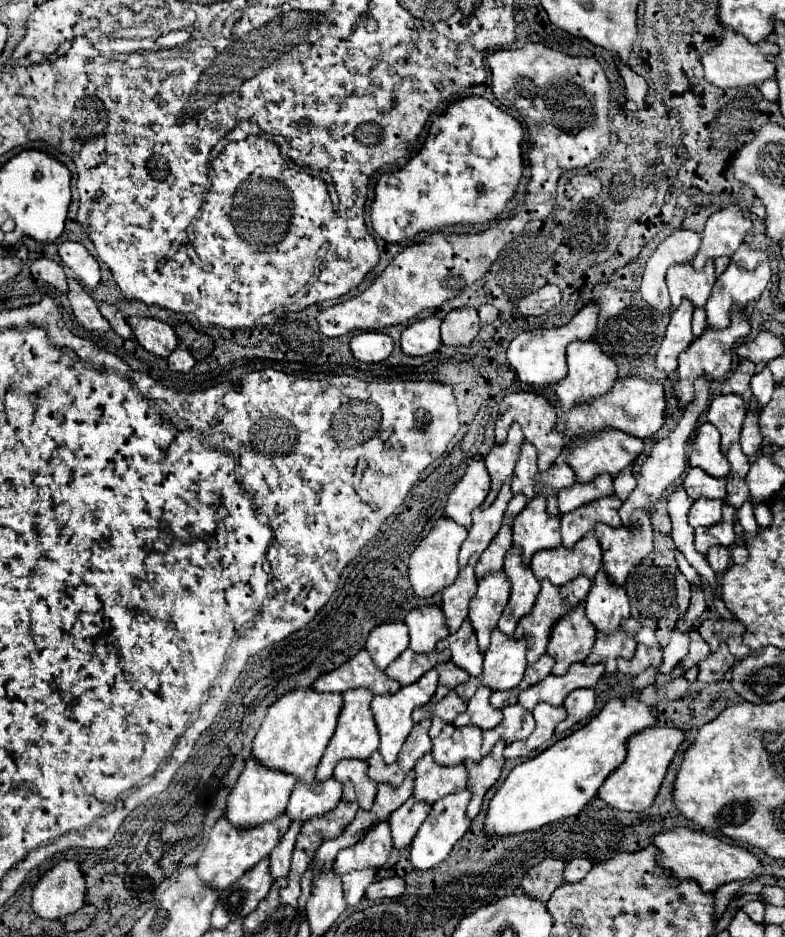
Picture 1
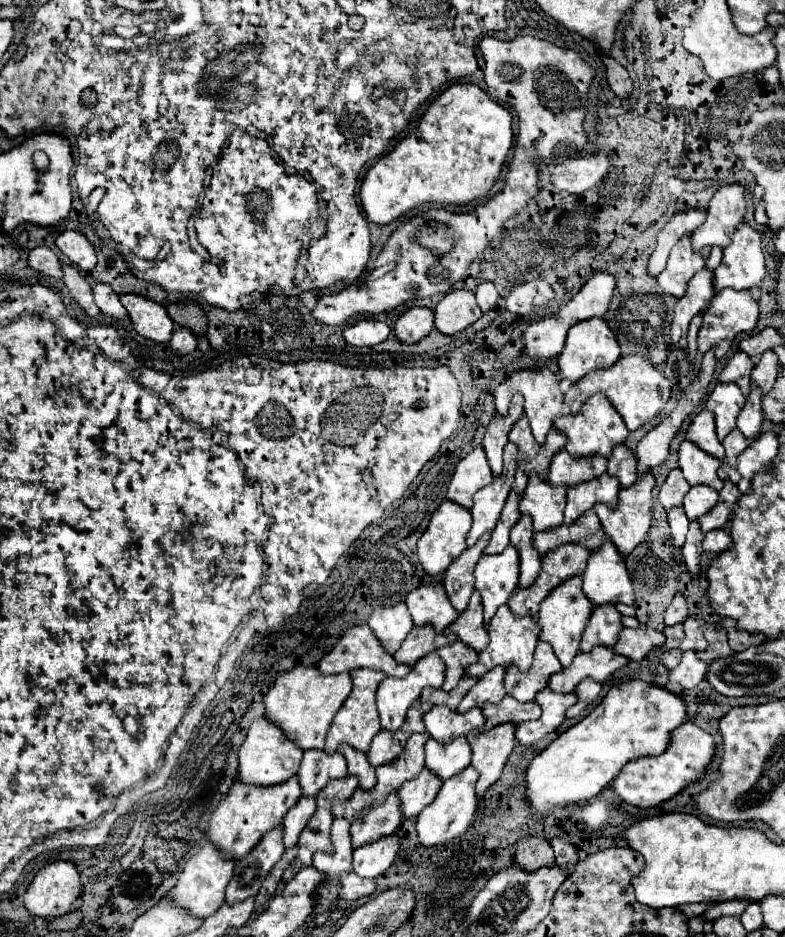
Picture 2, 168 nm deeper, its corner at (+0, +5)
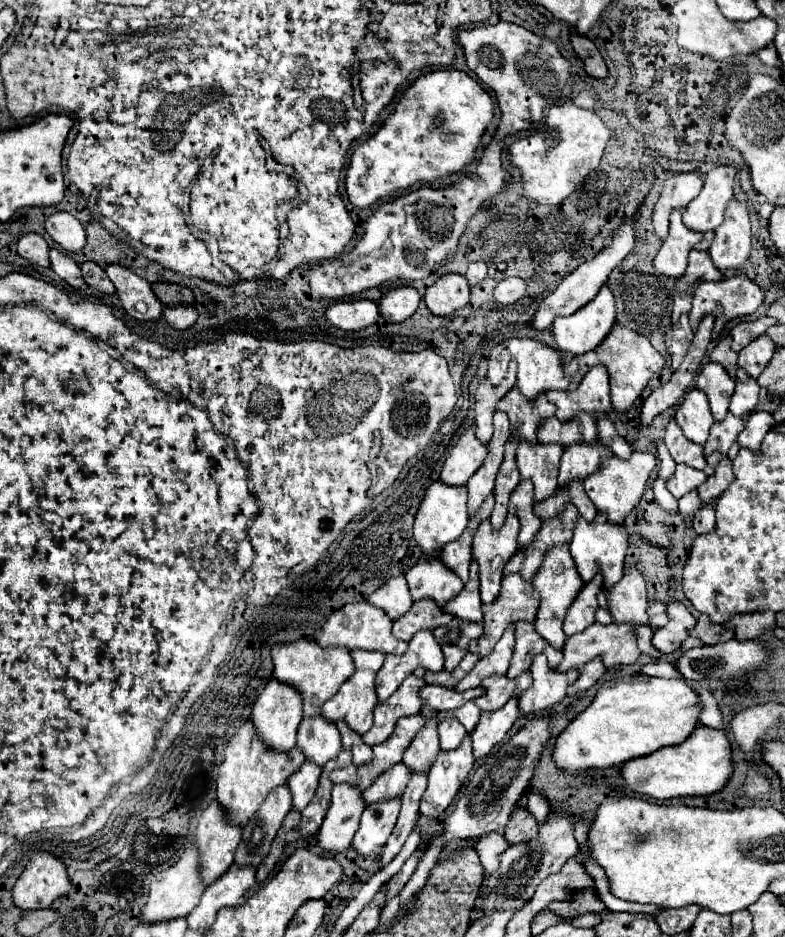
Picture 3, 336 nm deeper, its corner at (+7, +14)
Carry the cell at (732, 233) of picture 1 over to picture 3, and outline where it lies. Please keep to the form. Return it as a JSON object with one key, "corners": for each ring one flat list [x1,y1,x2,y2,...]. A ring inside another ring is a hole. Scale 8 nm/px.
{"corners":[[718,166,706,174,702,192,688,204,682,214,682,222,686,224,686,228,694,232,708,232,716,230,722,224,726,206,734,196,734,178,734,166]]}

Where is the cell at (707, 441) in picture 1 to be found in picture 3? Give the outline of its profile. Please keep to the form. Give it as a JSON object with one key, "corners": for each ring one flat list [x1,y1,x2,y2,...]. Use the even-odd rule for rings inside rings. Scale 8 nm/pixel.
{"corners":[[694,388,684,396,680,408,676,410,676,422,688,440,692,440,700,446,706,444,708,432,710,432,710,426,714,424,714,420,712,420,712,412,710,412,706,394,702,390]]}

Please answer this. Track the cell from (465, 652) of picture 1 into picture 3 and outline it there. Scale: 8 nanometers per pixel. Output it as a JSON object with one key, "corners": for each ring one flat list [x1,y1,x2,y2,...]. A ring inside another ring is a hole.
{"corners":[[472,560,470,564,470,580,462,588,462,592,450,600,450,604,444,606,444,612,458,616,464,622,482,622,482,612,480,612,480,592,478,592,478,564]]}

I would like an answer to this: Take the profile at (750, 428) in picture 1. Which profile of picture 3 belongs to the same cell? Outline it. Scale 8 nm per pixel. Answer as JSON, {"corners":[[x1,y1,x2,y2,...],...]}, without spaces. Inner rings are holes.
{"corners":[[738,368,736,390,730,400,730,412,734,416,746,418,750,412,754,412,754,408,758,404,758,394,760,394,758,382,752,376,748,376,742,368]]}

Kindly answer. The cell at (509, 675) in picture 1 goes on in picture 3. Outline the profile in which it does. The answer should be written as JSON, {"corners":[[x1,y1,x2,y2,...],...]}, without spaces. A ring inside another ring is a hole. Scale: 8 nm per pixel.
{"corners":[[510,574,502,580,502,590,498,594,498,598,492,604,482,604,482,612,484,612,484,634,470,644,470,652,478,654,480,658,488,656,494,648,494,644,502,638,504,630,516,622,534,622,536,616,536,608,538,608,538,594,534,592,532,584,522,580,518,574]]}

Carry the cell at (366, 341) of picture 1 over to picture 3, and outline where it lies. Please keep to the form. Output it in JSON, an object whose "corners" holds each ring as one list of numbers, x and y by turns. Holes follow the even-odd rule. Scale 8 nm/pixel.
{"corners":[[360,298,354,302,338,302,328,306,326,316,336,328,346,332,358,332,372,326,378,320,380,312,372,300]]}

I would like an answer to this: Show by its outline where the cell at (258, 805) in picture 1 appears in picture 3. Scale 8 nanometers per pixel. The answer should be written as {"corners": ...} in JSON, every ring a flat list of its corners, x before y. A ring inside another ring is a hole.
{"corners":[[270,678,264,692,254,702,250,722,254,726,256,736,268,750,290,752,294,748,298,724,302,722,302,700,298,700,298,692,294,692,288,684,278,684,274,678]]}

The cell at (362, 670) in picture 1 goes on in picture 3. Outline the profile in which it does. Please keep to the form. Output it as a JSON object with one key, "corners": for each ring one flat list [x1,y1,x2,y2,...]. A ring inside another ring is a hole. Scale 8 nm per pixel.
{"corners":[[354,602,354,604,346,604,344,608,340,608,338,612,334,612,334,616,330,616,330,620,326,620,326,624,322,626,322,634,318,638,318,644,322,648,346,648,346,650,380,650,384,654,396,654,402,656,408,648,406,642,402,640,394,640,392,632,392,620,386,620,386,614,380,608,374,608,368,602]]}

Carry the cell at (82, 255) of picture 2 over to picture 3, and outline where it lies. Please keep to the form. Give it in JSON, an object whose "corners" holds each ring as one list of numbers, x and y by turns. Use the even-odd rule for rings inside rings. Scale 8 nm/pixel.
{"corners":[[56,212,46,220,46,232,50,238,60,244,66,252,80,252,86,244,86,232,84,226,66,212]]}

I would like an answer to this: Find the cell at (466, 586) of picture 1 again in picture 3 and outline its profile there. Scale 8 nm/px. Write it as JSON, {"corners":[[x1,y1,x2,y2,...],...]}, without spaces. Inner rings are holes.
{"corners":[[488,496,488,498,486,498,486,504,482,504,482,508,478,510,478,516,474,516,474,520,468,522,466,532,464,532,458,540,454,540,454,542,446,544,446,548,442,548,440,560,444,562,446,568,450,568,454,574,458,574,458,578,460,578,462,582,468,580,468,566,470,566,470,562,472,562,472,538,474,538,478,526,480,526,484,520,490,518,492,506,494,506,494,498]]}

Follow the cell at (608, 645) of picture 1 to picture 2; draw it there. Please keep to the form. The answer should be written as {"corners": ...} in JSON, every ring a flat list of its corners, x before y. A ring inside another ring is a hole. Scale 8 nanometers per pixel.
{"corners":[[597,605,591,613,589,625,581,635,581,651,591,651,595,645,613,647,621,633,621,615,615,605]]}

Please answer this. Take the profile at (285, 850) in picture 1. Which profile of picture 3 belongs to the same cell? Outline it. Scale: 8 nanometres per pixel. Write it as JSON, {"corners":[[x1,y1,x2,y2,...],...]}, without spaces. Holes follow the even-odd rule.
{"corners":[[308,760,302,764,294,776,290,776,290,794,292,794,292,810,302,812,308,802,312,800,316,788,318,788,318,778,320,778,322,768,314,768,314,764,308,764]]}

